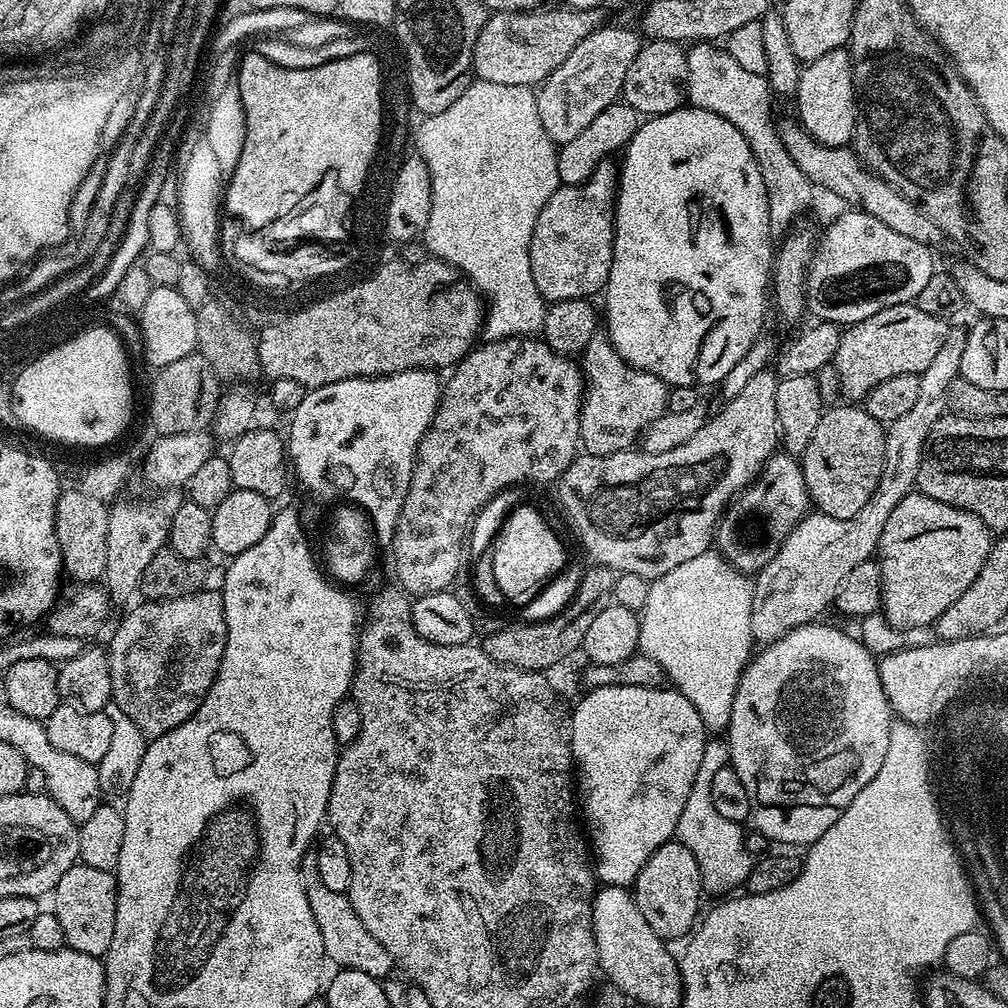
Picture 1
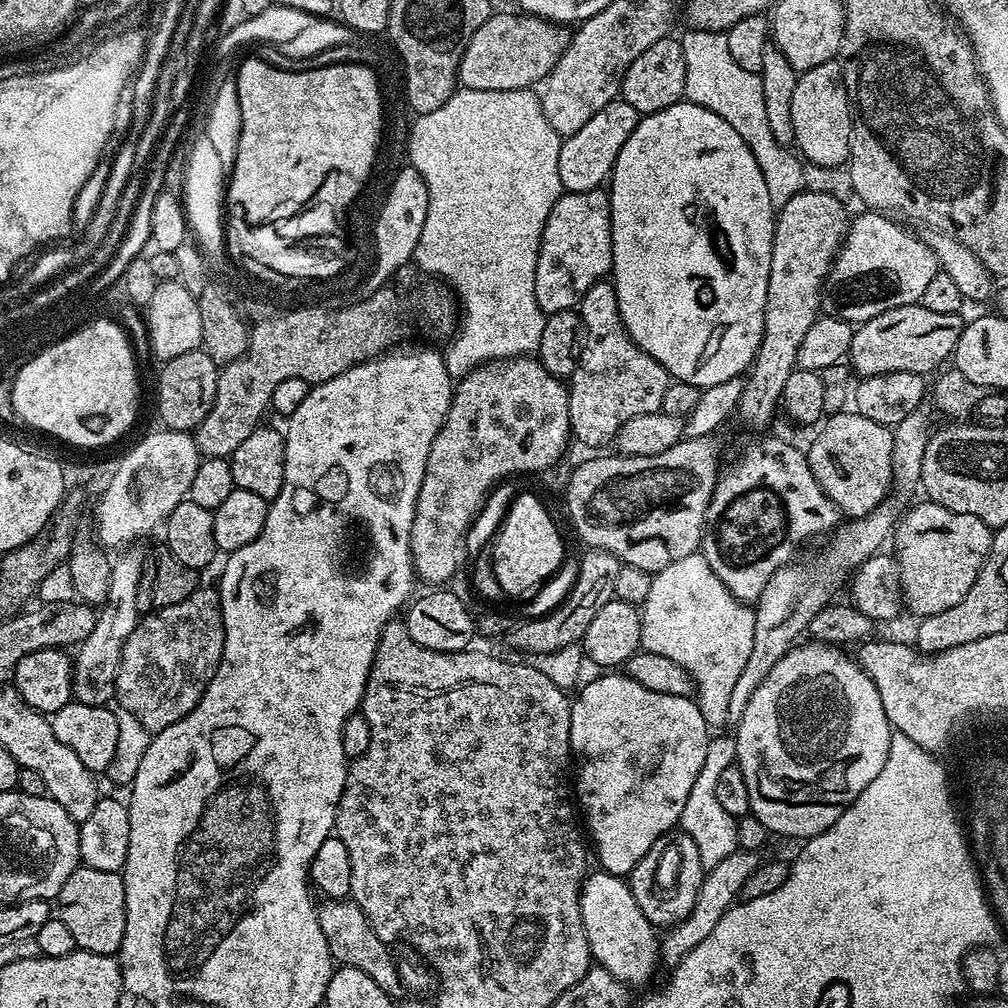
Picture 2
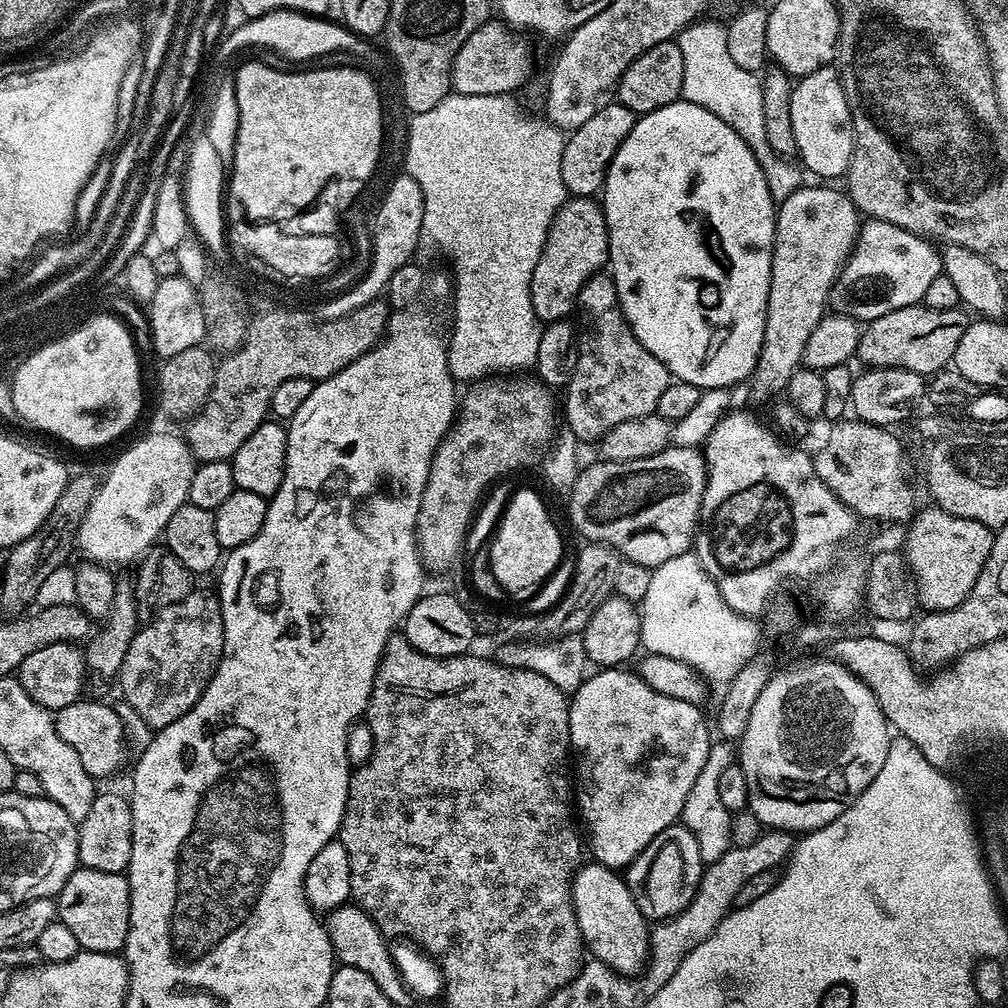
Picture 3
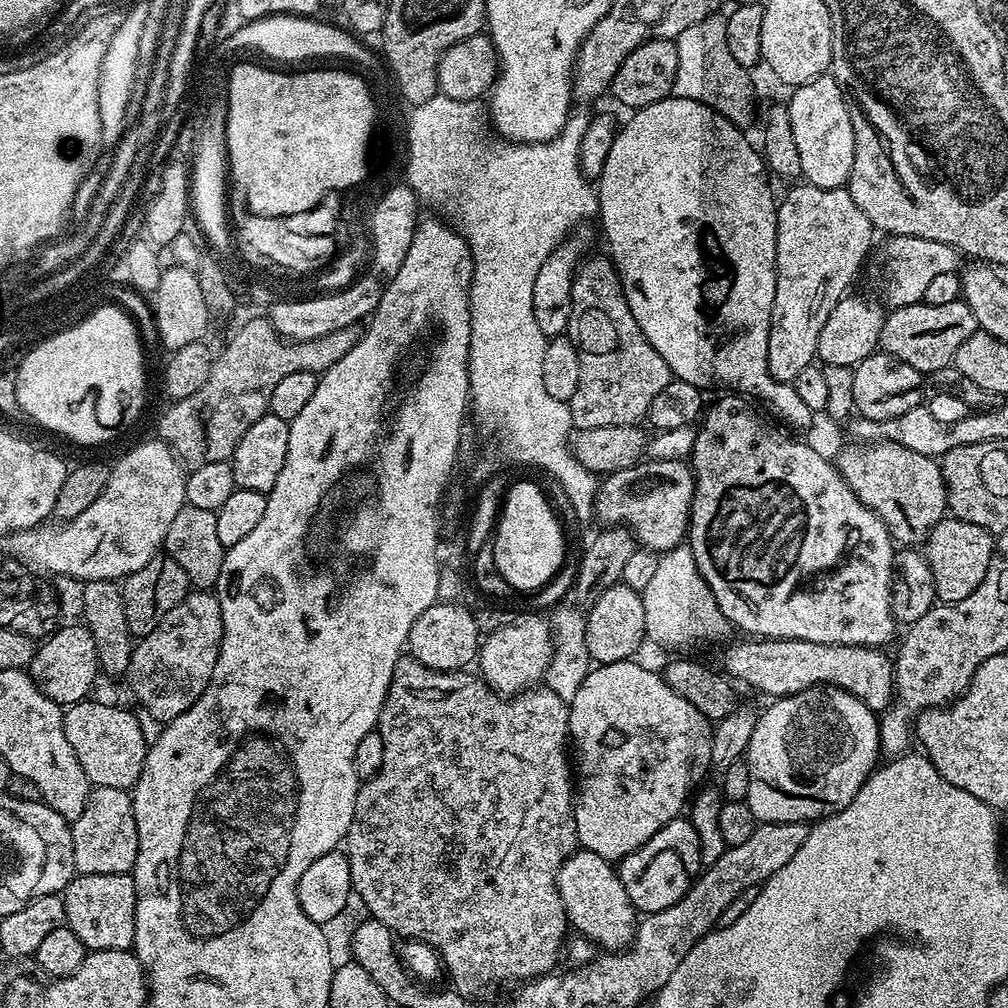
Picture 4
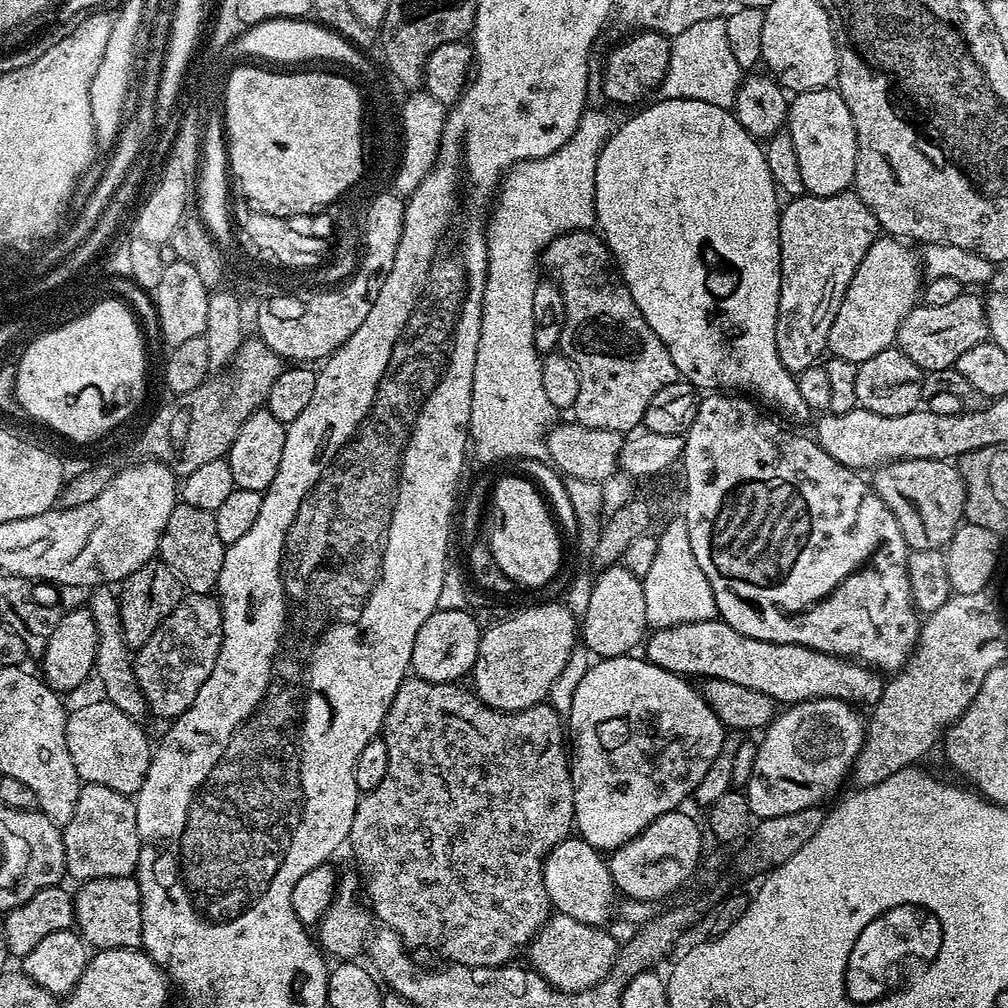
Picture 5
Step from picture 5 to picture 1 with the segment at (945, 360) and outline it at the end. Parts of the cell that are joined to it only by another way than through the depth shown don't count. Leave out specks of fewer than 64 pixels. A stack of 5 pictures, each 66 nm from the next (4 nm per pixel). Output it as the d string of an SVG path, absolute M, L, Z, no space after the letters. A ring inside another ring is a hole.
M915 303L890 306L862 322L845 327L838 342L834 361L834 367L840 379L841 393L849 401L860 402L870 390L874 390L874 386L878 386L878 382L886 382L886 378L895 378L898 374L919 376L926 370L926 366L930 366L930 362L934 362L938 350L942 350L948 331L950 331L949 321L933 318L930 314L918 310Z

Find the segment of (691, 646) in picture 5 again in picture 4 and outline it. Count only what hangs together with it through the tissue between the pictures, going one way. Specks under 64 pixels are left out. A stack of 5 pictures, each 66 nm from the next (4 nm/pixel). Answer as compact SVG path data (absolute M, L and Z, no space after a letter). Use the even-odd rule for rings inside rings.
M740 638L737 644L732 644L724 652L724 668L723 671L727 673L733 681L739 682L741 680L744 684L749 684L752 688L757 688L760 692L765 692L768 698L779 698L782 696L793 696L807 688L815 688L817 686L831 686L834 688L841 688L850 694L854 694L854 698L861 700L871 712L883 714L887 710L888 705L892 702L894 695L894 660L891 655L887 656L887 651L879 648L863 648L862 646L846 646L845 644L823 644L822 642L806 642L805 640L773 640L771 638Z

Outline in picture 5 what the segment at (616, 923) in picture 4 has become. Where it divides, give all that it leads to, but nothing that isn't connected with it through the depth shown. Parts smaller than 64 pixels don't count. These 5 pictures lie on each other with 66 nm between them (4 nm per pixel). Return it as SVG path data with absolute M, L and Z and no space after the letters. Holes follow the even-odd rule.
M569 838L554 846L552 853L544 859L544 885L551 907L559 915L597 926L607 925L607 920L614 916L612 899L617 899L618 893L607 859L585 840Z

